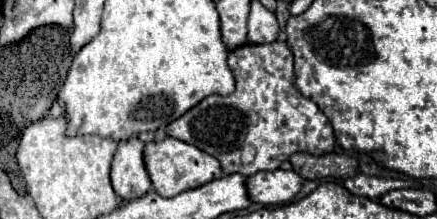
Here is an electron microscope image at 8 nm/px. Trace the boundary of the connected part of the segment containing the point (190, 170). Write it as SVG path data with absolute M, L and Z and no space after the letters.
M165 137L163 141L145 143L143 161L145 161L145 169L149 173L149 179L161 197L175 197L187 189L195 189L195 187L205 185L223 175L219 161L215 157L203 153L201 149L197 149L185 141L173 139L173 137Z

